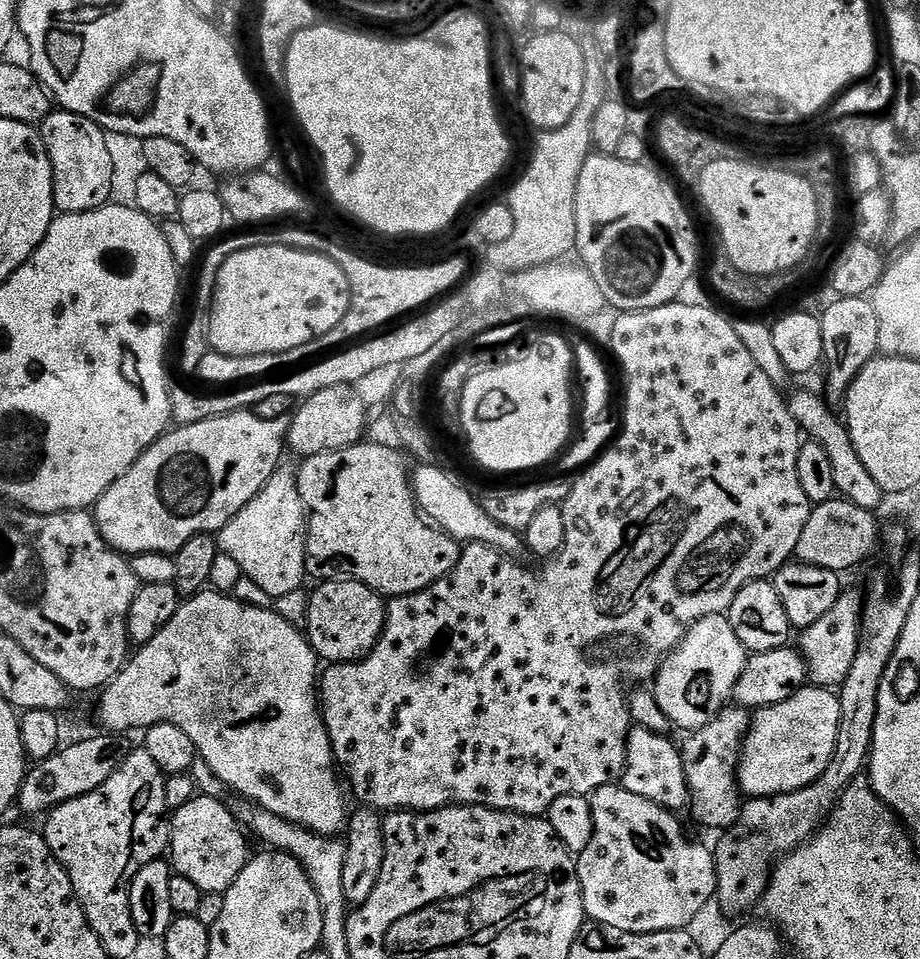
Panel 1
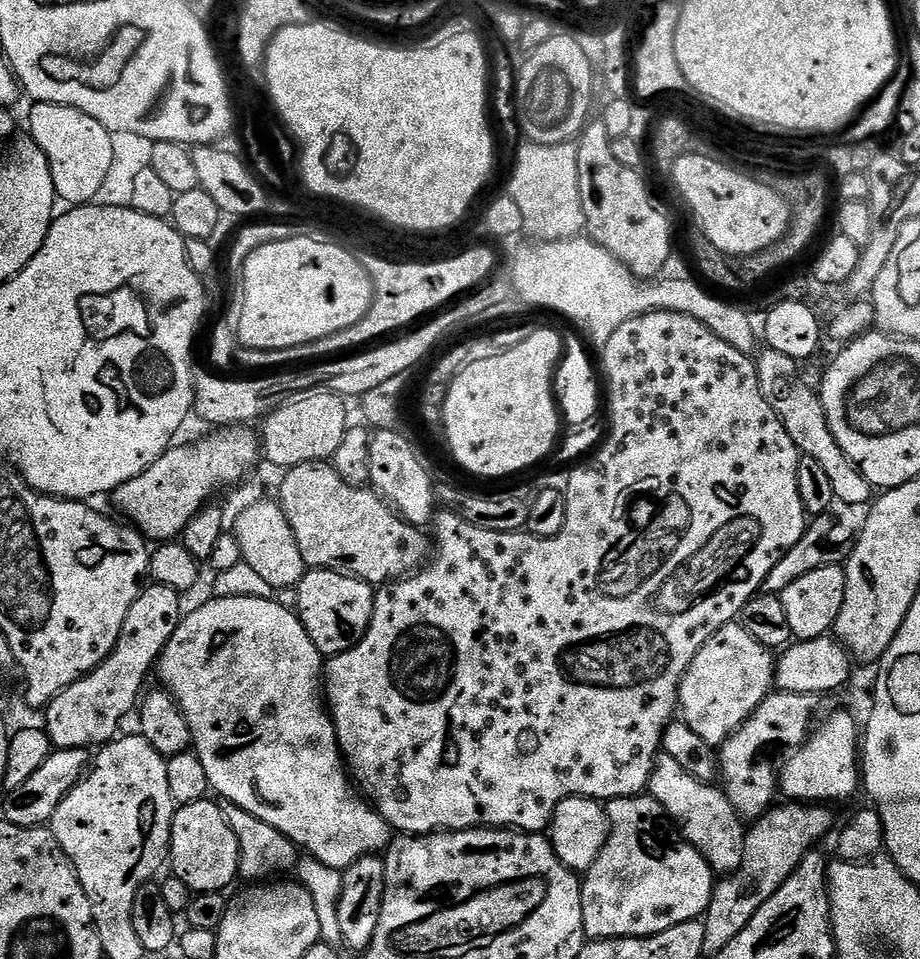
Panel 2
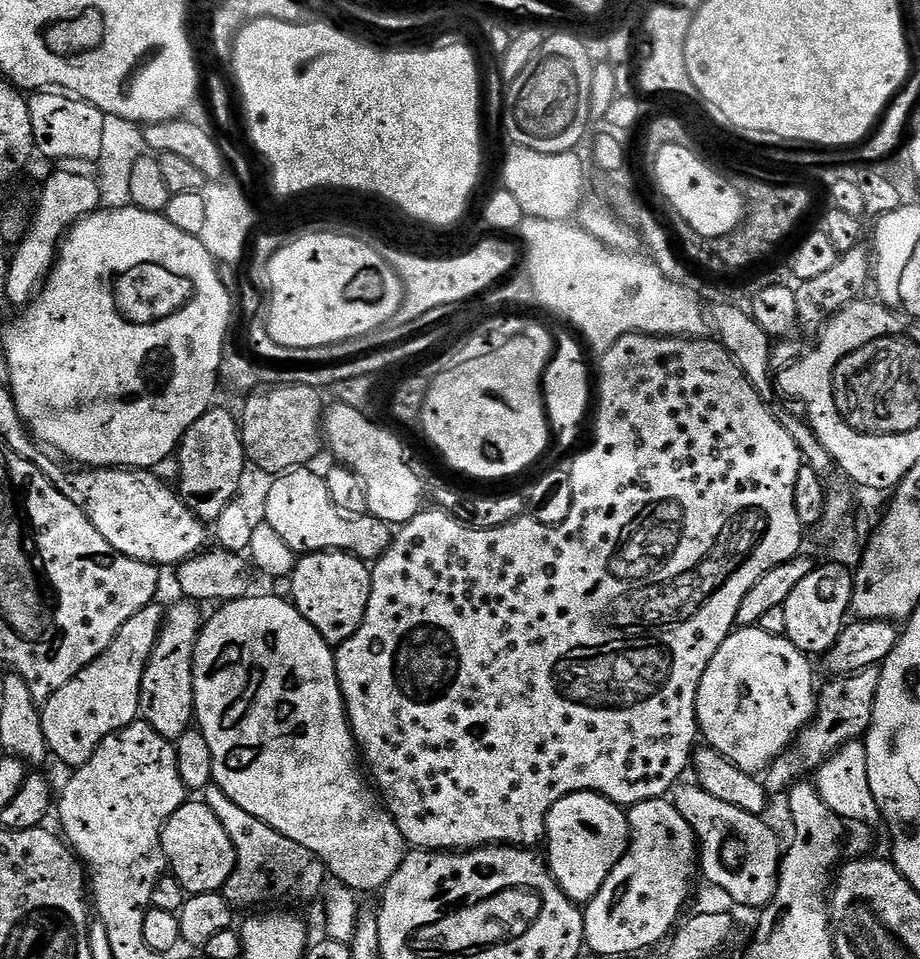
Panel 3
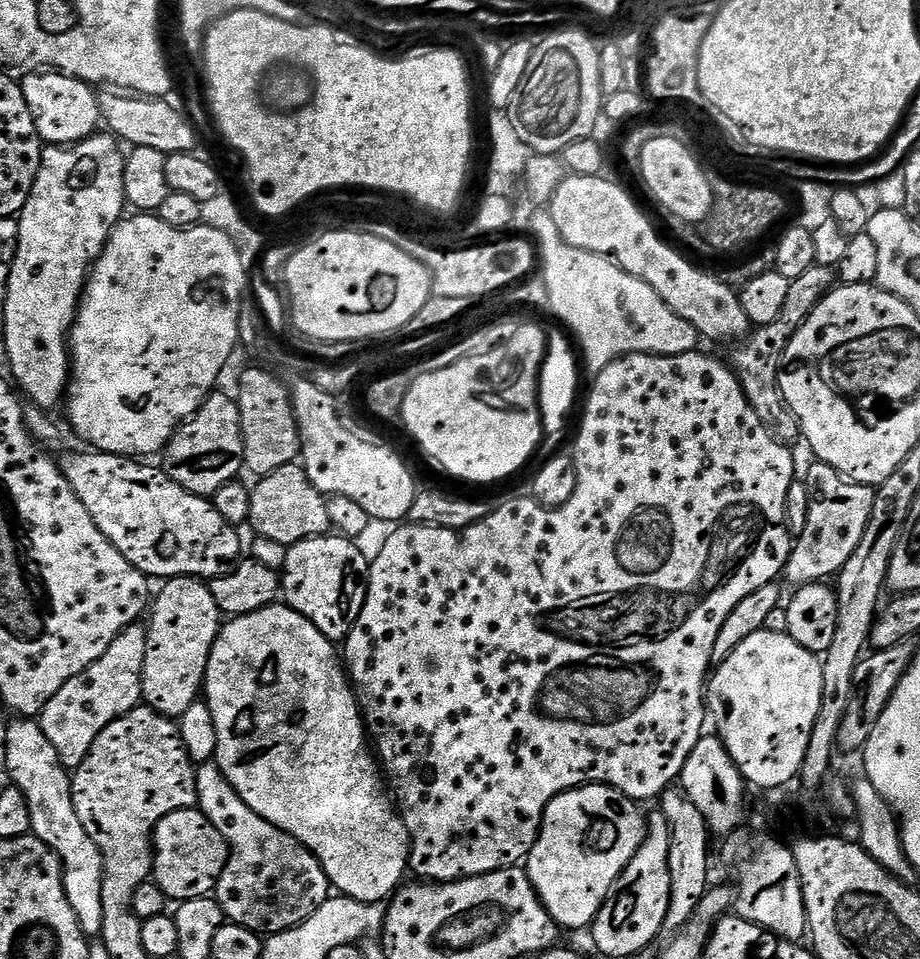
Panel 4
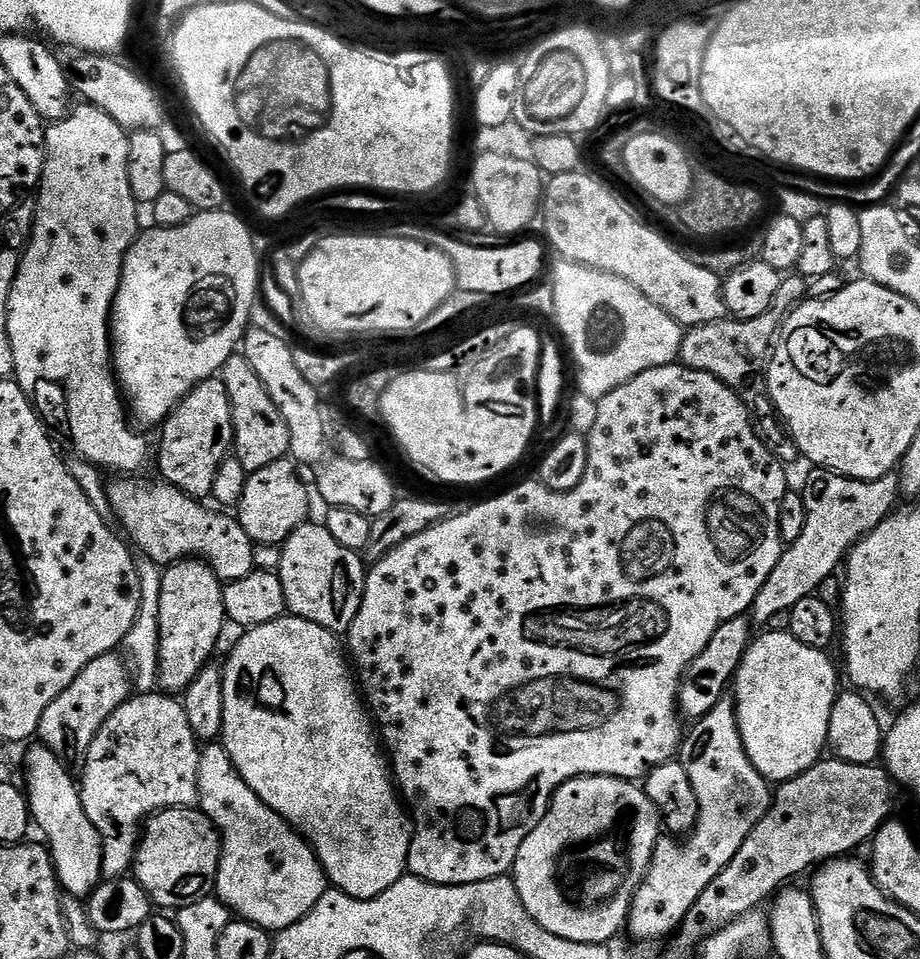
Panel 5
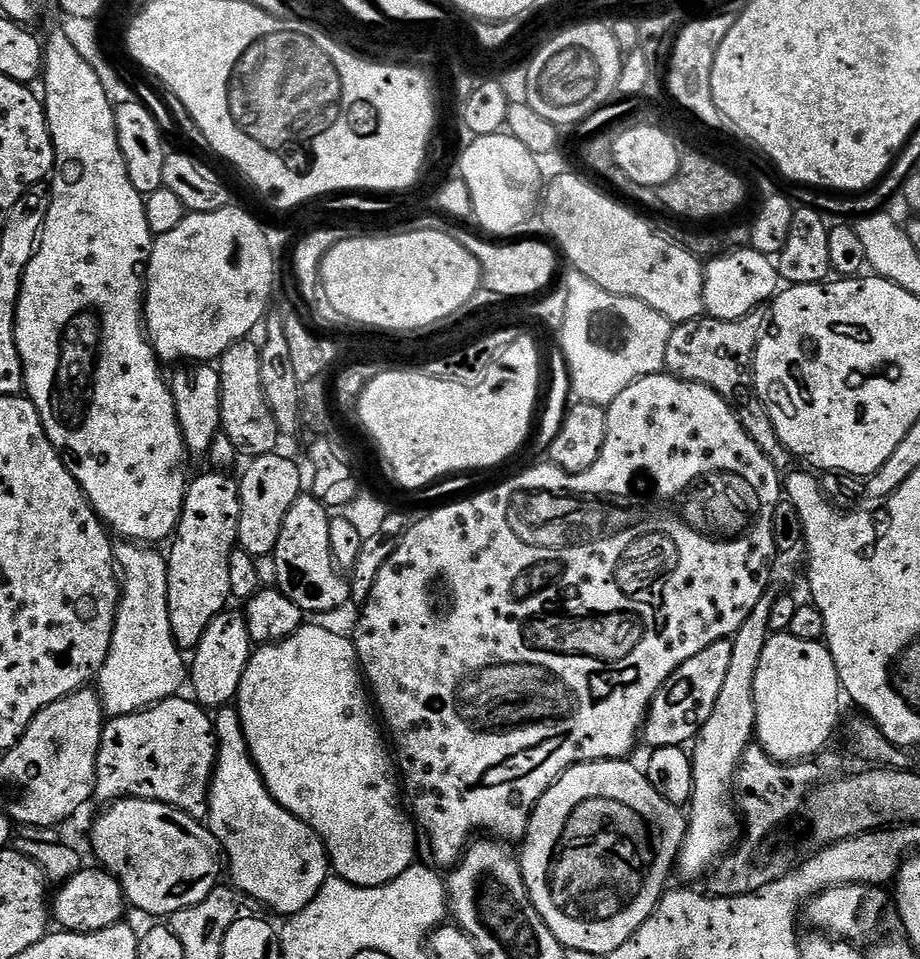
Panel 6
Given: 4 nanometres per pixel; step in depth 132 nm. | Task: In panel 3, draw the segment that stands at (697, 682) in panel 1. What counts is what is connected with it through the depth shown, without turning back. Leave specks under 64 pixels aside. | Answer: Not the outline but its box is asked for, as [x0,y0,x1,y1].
[696,626,817,774]

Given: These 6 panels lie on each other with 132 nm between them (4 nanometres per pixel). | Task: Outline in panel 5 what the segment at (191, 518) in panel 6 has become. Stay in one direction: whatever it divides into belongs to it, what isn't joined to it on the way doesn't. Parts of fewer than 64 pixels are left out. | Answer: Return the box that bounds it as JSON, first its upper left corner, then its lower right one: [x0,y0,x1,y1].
[158,558,224,694]

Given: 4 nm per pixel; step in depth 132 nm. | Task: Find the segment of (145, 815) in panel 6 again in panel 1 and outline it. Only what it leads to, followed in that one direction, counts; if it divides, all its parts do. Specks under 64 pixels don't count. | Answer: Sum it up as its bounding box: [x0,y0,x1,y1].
[170,795,250,894]

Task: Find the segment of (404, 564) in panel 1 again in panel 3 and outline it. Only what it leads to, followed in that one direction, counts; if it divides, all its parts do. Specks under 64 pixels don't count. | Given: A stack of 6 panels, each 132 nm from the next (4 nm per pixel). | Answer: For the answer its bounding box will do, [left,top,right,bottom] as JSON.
[264,467,393,562]

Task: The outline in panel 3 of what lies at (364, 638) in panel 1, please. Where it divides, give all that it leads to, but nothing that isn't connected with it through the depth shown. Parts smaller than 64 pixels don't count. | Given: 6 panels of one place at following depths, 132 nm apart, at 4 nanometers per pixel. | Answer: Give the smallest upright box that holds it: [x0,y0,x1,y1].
[291,552,372,646]

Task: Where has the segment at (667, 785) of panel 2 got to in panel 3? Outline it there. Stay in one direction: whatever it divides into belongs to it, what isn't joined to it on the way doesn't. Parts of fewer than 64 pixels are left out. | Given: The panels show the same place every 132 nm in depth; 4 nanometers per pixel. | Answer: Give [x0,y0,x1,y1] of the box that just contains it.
[674,782,782,910]

